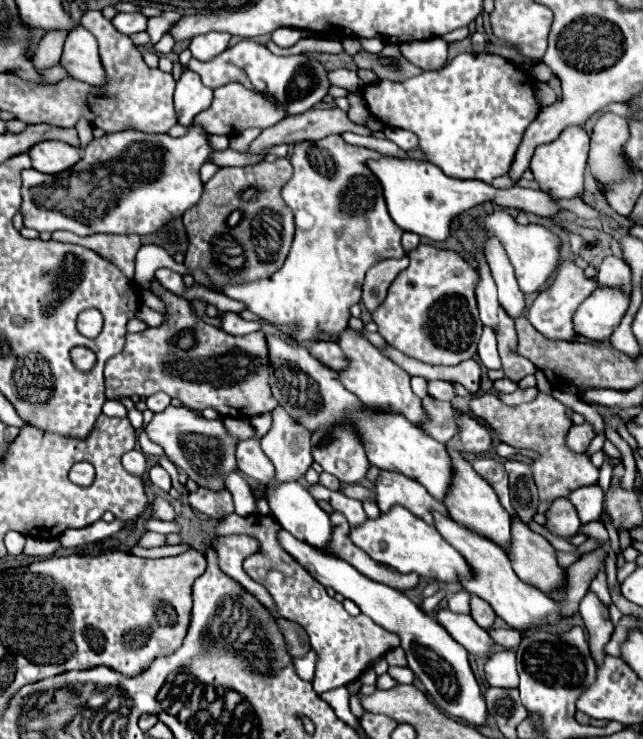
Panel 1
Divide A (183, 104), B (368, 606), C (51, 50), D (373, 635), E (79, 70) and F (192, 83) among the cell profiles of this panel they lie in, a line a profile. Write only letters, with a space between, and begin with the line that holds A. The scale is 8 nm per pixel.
A F
B
C
D
E

